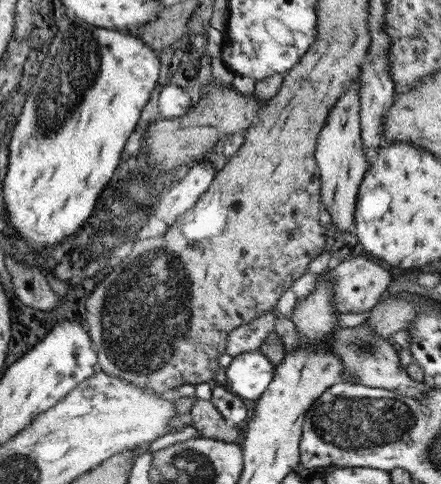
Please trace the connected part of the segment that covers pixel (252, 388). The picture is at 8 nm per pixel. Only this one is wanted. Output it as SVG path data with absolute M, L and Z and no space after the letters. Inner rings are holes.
M257 348L232 357L218 378L230 393L240 399L257 400L271 382L273 373L274 366Z

